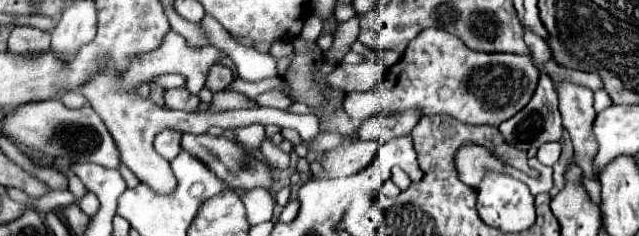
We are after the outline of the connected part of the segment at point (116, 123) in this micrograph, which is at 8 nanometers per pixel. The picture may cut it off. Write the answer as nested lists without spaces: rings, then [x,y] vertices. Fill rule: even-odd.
[[[94,74],[94,76],[82,86],[82,92],[84,92],[86,98],[90,100],[90,106],[100,114],[100,118],[102,118],[104,124],[108,126],[108,130],[110,130],[110,134],[112,134],[116,146],[118,146],[122,164],[126,164],[126,166],[140,178],[140,182],[152,186],[152,188],[154,188],[156,192],[160,192],[160,194],[170,194],[170,192],[176,188],[176,178],[174,178],[174,174],[172,174],[172,170],[170,170],[168,160],[164,160],[162,156],[158,156],[158,152],[154,152],[154,148],[152,148],[154,136],[156,136],[158,132],[162,132],[165,128],[172,128],[192,134],[201,134],[206,132],[210,126],[220,126],[220,128],[230,128],[230,130],[234,130],[234,128],[250,126],[250,124],[264,124],[264,126],[276,124],[276,126],[280,126],[280,128],[292,128],[292,130],[296,130],[304,142],[314,140],[314,138],[318,136],[318,132],[320,132],[318,118],[316,118],[314,114],[290,114],[290,112],[284,112],[284,110],[262,108],[262,106],[256,106],[256,108],[250,108],[250,110],[244,110],[244,108],[242,108],[242,110],[226,110],[226,112],[194,112],[194,114],[186,114],[186,112],[178,112],[178,110],[164,110],[164,108],[156,106],[150,98],[146,98],[146,100],[138,98],[136,92],[120,92],[120,90],[118,90],[120,82],[122,82],[122,78],[118,78],[118,76],[110,76],[110,74],[98,76],[98,74]]]

